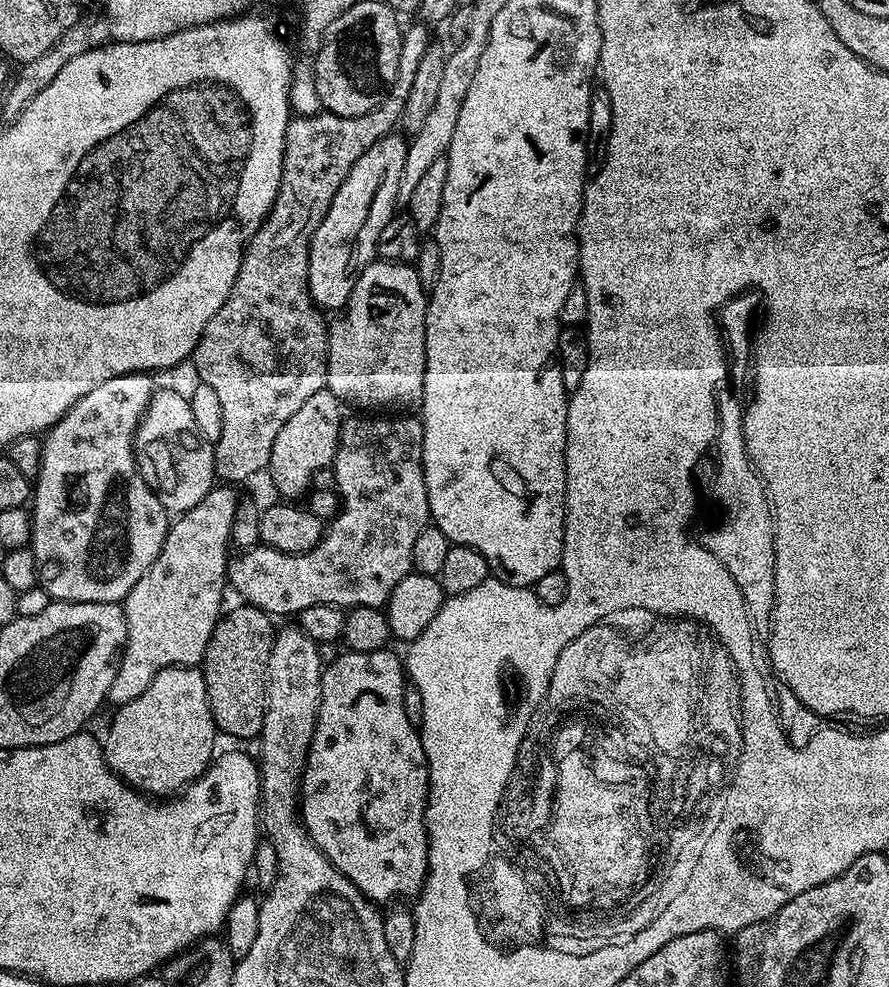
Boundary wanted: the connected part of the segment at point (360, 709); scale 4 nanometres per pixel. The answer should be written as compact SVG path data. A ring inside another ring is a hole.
M392 650L379 652L350 652L337 658L333 664L329 663L322 678L322 698L316 719L316 729L312 745L308 751L308 761L304 767L304 777L300 783L300 819L304 821L304 829L310 838L320 847L322 854L332 863L340 873L354 886L358 886L366 899L377 906L387 905L389 902L404 902L415 898L424 890L424 879L428 873L428 831L424 815L428 805L428 759L422 750L422 742L417 725L406 718L404 705L404 689L406 687L406 668Z

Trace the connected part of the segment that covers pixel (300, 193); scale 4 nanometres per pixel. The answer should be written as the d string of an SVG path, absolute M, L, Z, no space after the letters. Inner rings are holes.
M423 22L415 23L410 25L409 28L407 25L403 29L400 37L398 74L394 78L392 85L389 86L387 94L382 98L382 102L378 106L374 106L374 110L370 110L361 116L335 116L332 112L321 110L316 116L293 115L289 119L288 129L284 135L282 182L280 183L280 189L276 195L274 206L268 212L268 216L262 222L262 226L252 236L251 240L248 241L244 250L244 257L240 263L240 269L238 270L238 278L234 282L234 286L230 290L226 302L222 302L222 310L218 310L218 314L214 314L214 318L210 318L210 322L206 322L206 330L202 330L202 338L198 338L196 349L192 351L190 357L198 370L198 378L201 384L213 388L222 405L222 438L218 438L214 442L216 475L221 481L236 482L232 480L248 480L251 476L258 475L259 472L263 473L270 462L270 450L274 446L274 438L278 438L278 430L282 430L282 426L286 426L286 422L290 422L290 418L294 418L294 414L298 414L298 409L312 395L325 391L328 382L328 329L330 324L327 319L324 321L325 313L316 307L315 302L312 301L308 293L308 247L314 238L314 230L318 230L322 218L326 218L326 210L330 210L330 202L334 202L334 194L338 194L338 190L342 186L346 174L350 174L350 166L354 166L354 162L358 162L358 158L362 158L362 154L366 150L370 150L370 146L374 146L374 142L378 142L382 137L389 135L400 123L402 106L406 106L406 97L410 95L410 85L414 82L414 74L418 70L418 62L426 54L430 43L430 37L428 37L428 32L430 32L429 25Z

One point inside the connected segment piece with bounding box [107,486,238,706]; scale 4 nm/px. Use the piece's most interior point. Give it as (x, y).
(170, 615)

